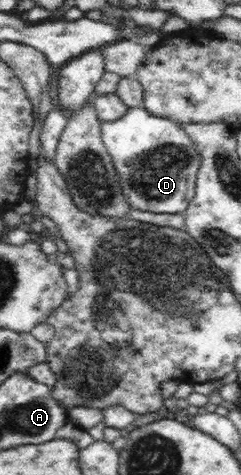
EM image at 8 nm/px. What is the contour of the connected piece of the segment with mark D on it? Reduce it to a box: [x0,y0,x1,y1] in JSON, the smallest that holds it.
[100,106,201,214]

